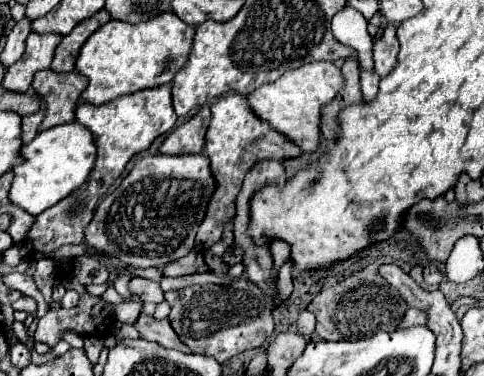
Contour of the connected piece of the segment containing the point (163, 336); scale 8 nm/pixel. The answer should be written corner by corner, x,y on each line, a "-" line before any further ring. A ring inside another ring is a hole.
145,313
139,315
137,319
137,331
139,331
139,337
145,339
145,341
153,341
153,343
159,343
161,347
167,347
167,349
175,349
175,351
183,351
183,353
191,353
181,341
179,337
175,335
175,331
171,329
169,325
169,319
153,319

